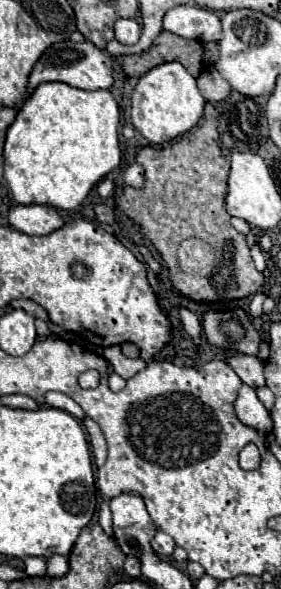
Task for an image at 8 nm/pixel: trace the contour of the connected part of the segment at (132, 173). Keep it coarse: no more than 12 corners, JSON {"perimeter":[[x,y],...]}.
{"perimeter":[[139,164],[125,170],[125,186],[143,188],[145,176]]}

